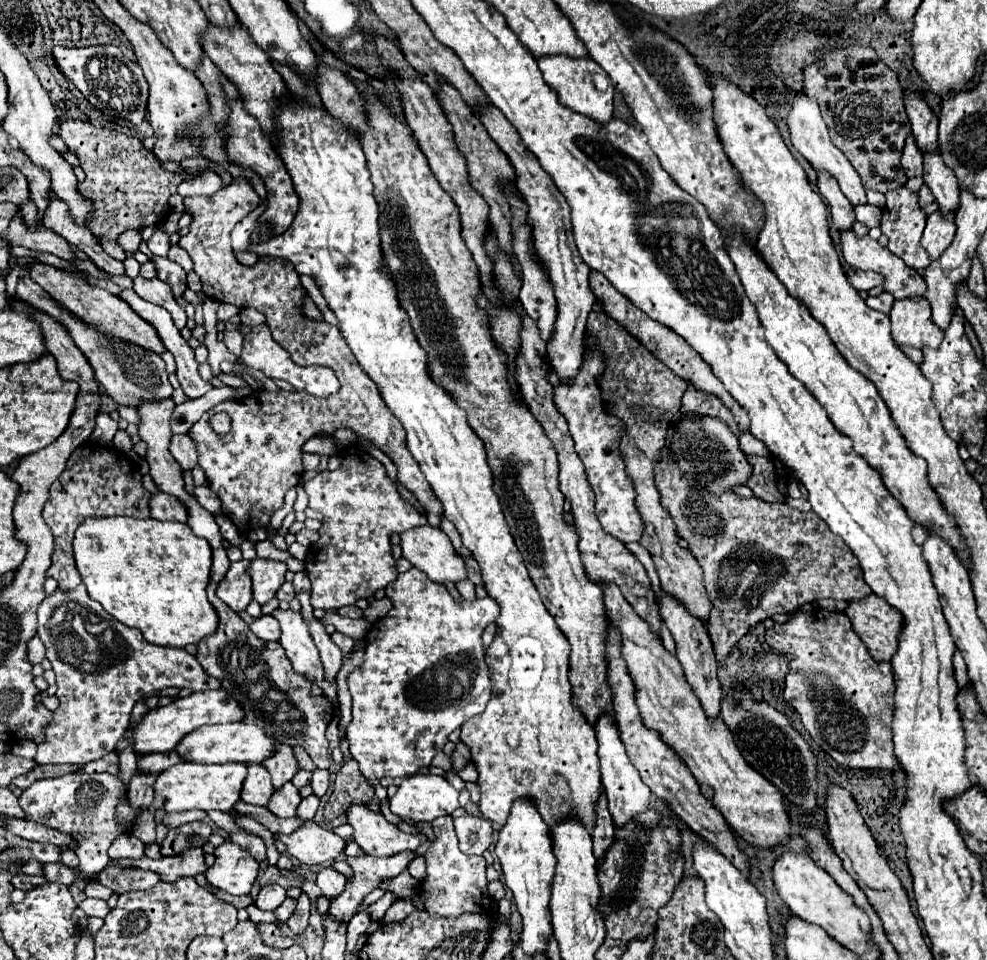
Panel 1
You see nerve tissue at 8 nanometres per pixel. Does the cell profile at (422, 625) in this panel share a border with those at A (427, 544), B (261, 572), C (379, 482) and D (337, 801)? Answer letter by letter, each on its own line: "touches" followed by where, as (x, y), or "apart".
A: touches (427, 575)
B: apart
C: touches (391, 582)
D: touches (359, 769)

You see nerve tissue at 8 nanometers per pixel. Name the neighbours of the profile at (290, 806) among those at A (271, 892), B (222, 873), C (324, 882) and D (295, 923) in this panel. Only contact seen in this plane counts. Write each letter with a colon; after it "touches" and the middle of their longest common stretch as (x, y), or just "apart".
A: apart
B: apart
C: apart
D: apart

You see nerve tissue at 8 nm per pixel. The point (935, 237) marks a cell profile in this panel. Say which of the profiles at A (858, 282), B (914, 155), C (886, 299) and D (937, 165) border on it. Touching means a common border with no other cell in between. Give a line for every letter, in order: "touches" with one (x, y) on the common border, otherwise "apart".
A: apart
B: apart
C: apart
D: touches (946, 212)

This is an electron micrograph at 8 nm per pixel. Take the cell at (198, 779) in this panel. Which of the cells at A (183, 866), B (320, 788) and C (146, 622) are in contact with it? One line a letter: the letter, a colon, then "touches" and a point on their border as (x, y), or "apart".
A: apart
B: apart
C: apart

